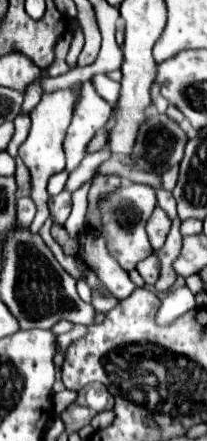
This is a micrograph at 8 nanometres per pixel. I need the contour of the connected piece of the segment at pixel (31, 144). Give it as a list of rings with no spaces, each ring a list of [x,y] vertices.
[[[72,87],[70,89],[62,89],[62,91],[54,91],[54,93],[44,93],[40,103],[32,109],[30,117],[32,117],[32,127],[28,133],[28,139],[20,145],[20,157],[24,161],[24,165],[30,169],[30,199],[36,203],[36,217],[30,225],[30,233],[38,233],[38,229],[42,227],[42,223],[48,219],[48,191],[46,191],[46,183],[54,173],[64,171],[64,137],[66,137],[66,129],[70,125],[72,119]]]

